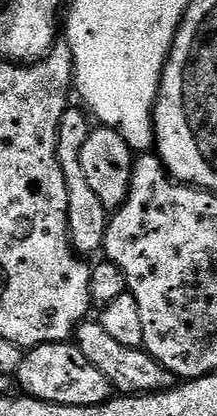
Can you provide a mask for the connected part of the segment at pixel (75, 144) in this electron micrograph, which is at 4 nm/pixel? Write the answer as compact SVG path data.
M70 106L65 109L59 122L59 138L57 139L57 157L63 170L63 178L67 182L67 218L69 219L69 237L74 252L89 258L92 252L100 253L105 246L105 235L111 215L110 209L99 202L99 197L87 186L87 178L83 178L83 146L91 131L91 116L84 107Z

